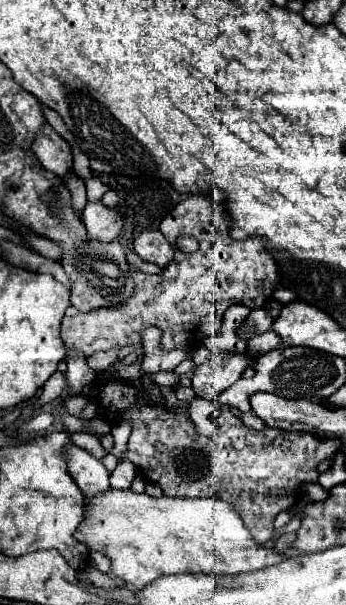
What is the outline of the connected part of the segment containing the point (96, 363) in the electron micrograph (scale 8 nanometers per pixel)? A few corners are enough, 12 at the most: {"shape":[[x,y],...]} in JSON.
{"shape":[[120,347],[87,359],[96,372],[105,371],[118,358]]}

